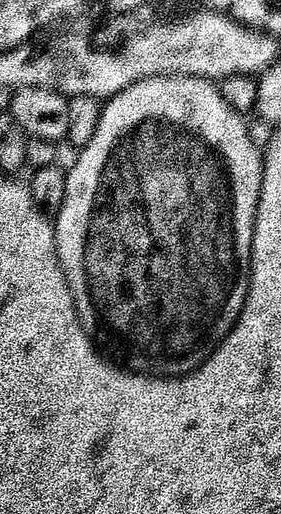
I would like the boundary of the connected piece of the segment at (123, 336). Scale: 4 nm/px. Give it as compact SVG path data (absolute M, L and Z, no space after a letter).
M151 78L145 82L134 84L126 88L121 94L116 94L113 98L107 99L104 115L100 118L100 123L96 126L96 131L92 134L92 139L88 142L88 147L80 154L80 159L73 164L72 170L67 171L68 183L66 184L66 200L62 204L60 213L55 215L54 229L56 232L56 254L60 258L60 267L64 270L64 275L68 281L68 287L72 289L72 299L76 301L76 311L80 314L80 323L84 325L84 330L92 340L92 345L108 359L109 362L129 371L147 374L149 376L183 376L191 374L205 360L221 346L226 340L226 336L236 327L236 321L240 319L242 308L246 304L248 295L248 280L252 277L252 241L254 240L254 228L256 227L256 213L260 203L260 193L262 192L262 180L264 179L264 159L261 147L256 147L254 139L248 135L248 126L241 115L235 114L226 104L222 96L220 86L217 83L209 82L207 78Z

